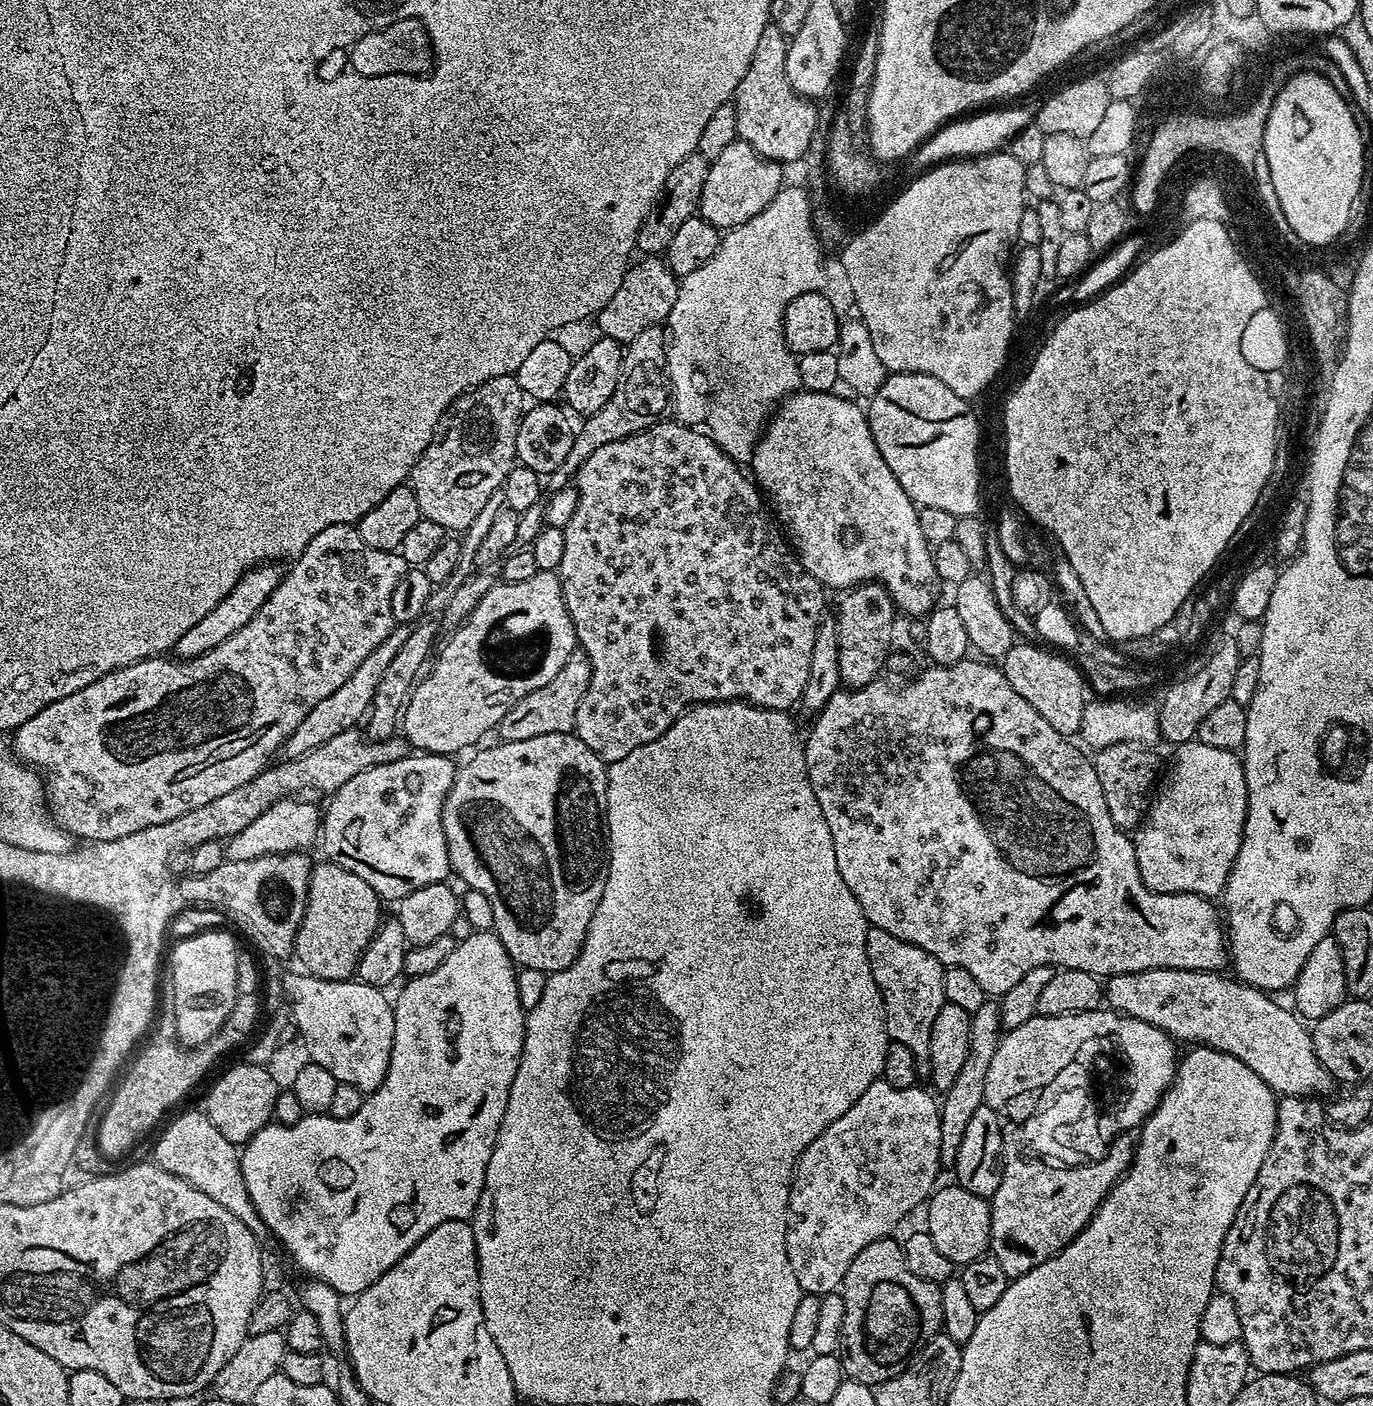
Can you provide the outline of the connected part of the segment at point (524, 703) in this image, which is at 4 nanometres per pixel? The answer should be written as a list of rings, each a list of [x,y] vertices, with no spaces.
[[[577,650],[566,658],[566,666],[546,682],[546,686],[538,686],[538,690],[530,690],[518,703],[512,705],[499,717],[501,741],[522,742],[522,738],[538,738],[538,734],[562,734],[572,732],[576,727],[578,706],[586,694],[590,684],[592,667],[588,655]]]

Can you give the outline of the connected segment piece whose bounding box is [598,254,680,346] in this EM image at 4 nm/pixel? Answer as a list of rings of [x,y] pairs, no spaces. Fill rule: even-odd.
[[[648,254],[640,259],[644,260],[637,259],[629,267],[622,278],[622,286],[618,286],[614,298],[610,298],[610,302],[606,302],[606,306],[602,306],[598,314],[601,328],[599,331],[618,341],[621,346],[638,338],[642,330],[663,325],[674,306],[674,298],[678,298],[680,289],[680,280],[668,269],[667,263],[659,255]]]

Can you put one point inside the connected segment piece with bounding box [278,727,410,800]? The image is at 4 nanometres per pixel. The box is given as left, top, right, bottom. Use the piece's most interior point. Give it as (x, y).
(322, 771)

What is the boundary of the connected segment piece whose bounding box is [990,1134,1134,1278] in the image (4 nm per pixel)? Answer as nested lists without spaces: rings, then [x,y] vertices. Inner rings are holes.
[[[1128,1134],[1115,1136],[1102,1159],[1075,1166],[1057,1166],[1040,1158],[1023,1160],[1016,1148],[1005,1147],[1002,1182],[990,1198],[990,1255],[1010,1278],[1024,1276],[1054,1258],[1091,1222],[1108,1191],[1132,1164],[1134,1140]]]

